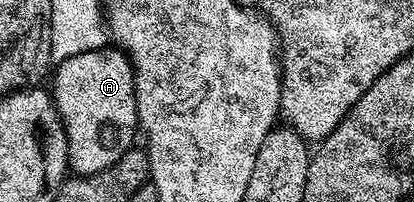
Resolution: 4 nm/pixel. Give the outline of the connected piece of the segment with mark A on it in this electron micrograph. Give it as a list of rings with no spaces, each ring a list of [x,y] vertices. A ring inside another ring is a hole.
[[[105,48],[70,56],[70,60],[55,67],[51,82],[50,93],[56,99],[56,107],[64,121],[64,131],[68,137],[68,165],[76,174],[102,172],[102,168],[110,168],[110,164],[117,162],[127,150],[133,149],[135,142],[132,141],[136,134],[138,138],[136,74],[132,71],[132,61],[123,50]]]

